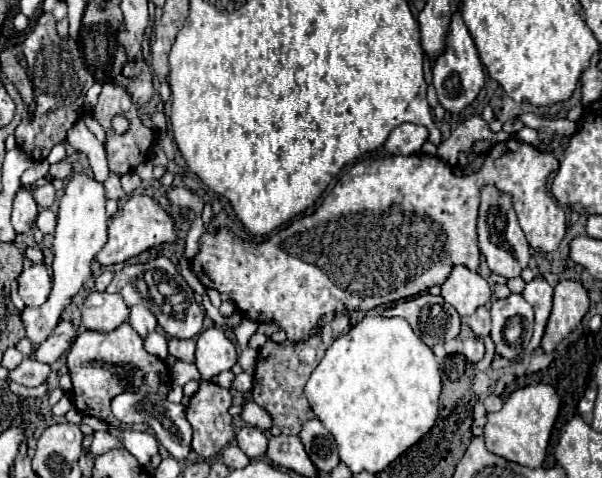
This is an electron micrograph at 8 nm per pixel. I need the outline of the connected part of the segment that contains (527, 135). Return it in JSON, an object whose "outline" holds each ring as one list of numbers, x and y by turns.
{"outline":[[526,126,520,132,516,132,514,138,520,140,520,142,526,142,526,144,532,144,532,146,538,146,538,142,540,142,538,132,534,128,526,128]]}

